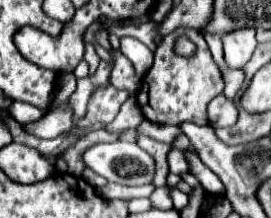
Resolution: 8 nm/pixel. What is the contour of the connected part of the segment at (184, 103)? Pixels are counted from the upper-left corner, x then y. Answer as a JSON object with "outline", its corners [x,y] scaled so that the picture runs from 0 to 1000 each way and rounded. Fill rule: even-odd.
{"outline":[[[653,133],[631,161],[601,170],[579,206],[568,243],[565,307],[528,353],[528,390],[506,427],[513,491],[535,528],[535,546],[572,564],[616,564],[653,573],[668,555],[705,555],[727,573],[764,573],[764,482],[771,463],[823,417],[823,362],[815,335],[779,261],[779,234],[727,133]],[[661,170],[690,170],[720,197],[720,243],[705,271],[661,271],[646,243],[646,188]]]}

